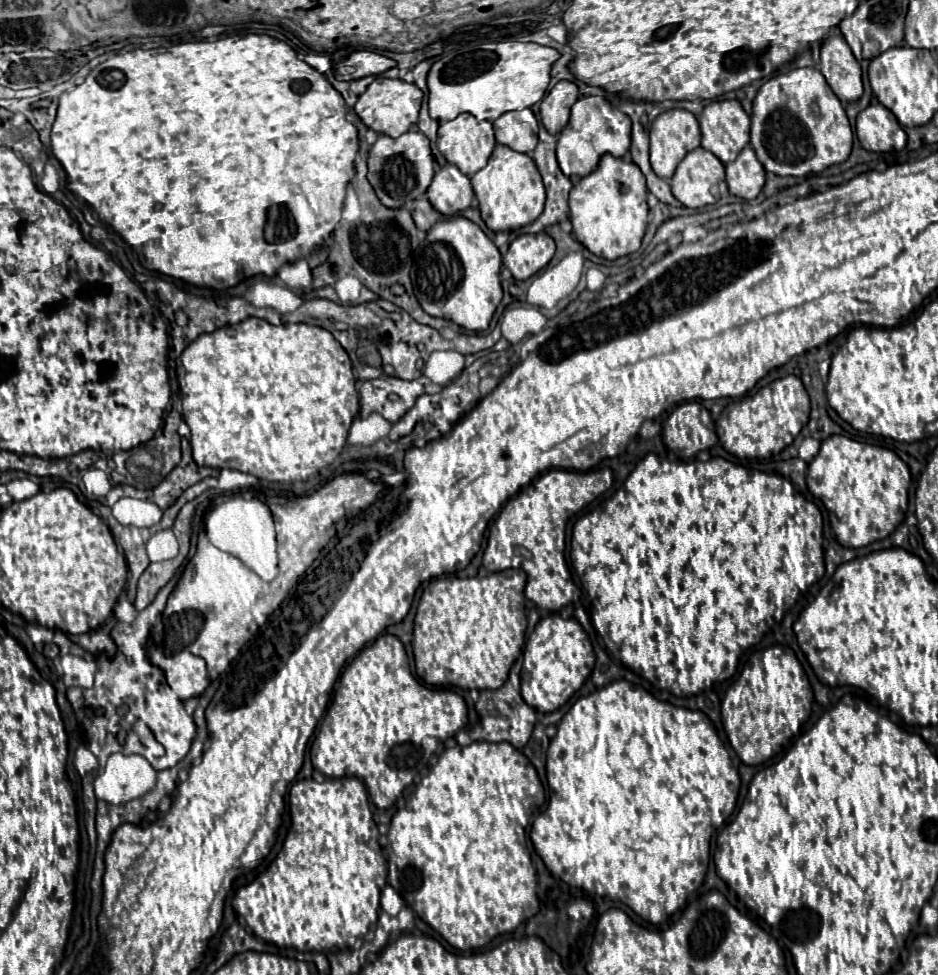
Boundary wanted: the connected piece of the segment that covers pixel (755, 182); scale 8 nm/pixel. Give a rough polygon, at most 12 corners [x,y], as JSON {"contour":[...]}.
{"contour":[[752,147],[726,163],[732,195],[756,199],[766,171]]}

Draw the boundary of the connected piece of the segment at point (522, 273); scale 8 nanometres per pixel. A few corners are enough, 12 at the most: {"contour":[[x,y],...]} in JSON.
{"contour":[[546,233],[520,235],[504,255],[514,279],[530,279],[554,257]]}

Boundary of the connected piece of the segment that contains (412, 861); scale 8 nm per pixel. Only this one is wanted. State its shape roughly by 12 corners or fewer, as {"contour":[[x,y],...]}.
{"contour":[[510,743],[446,749],[388,829],[388,883],[452,947],[538,913]]}

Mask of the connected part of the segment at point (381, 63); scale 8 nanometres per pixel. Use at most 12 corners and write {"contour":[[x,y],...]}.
{"contour":[[354,51],[334,65],[336,79],[378,77],[398,63],[376,51]]}

